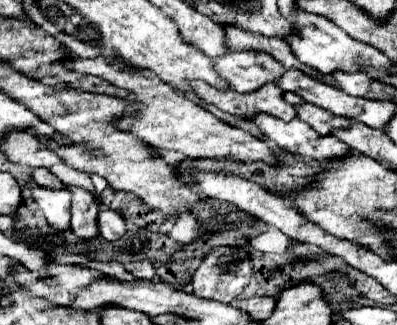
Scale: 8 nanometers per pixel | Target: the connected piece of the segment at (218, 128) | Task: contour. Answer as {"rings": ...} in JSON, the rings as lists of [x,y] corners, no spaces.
{"rings":[[[70,58],[64,62],[66,68],[72,68],[76,72],[92,74],[98,78],[104,78],[112,82],[118,88],[130,90],[138,96],[138,102],[128,104],[128,116],[122,120],[116,120],[120,130],[138,134],[144,142],[150,146],[156,146],[156,150],[176,150],[182,152],[186,158],[216,158],[216,160],[234,160],[234,162],[264,162],[268,166],[276,166],[278,158],[276,154],[268,148],[264,140],[254,138],[252,134],[234,128],[184,94],[176,92],[172,86],[162,82],[154,72],[150,70],[136,70],[130,68],[122,62],[110,62],[106,58]]]}

